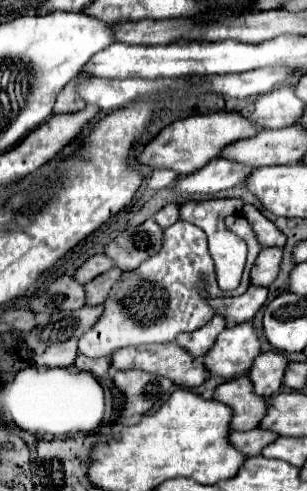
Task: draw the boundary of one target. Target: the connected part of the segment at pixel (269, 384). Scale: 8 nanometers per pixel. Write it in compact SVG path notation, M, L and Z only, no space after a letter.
M271 350L271 352L259 354L253 360L251 370L247 372L247 376L251 376L251 382L255 384L255 392L259 392L259 396L267 396L267 398L277 394L287 364L289 364L289 360L281 352Z

